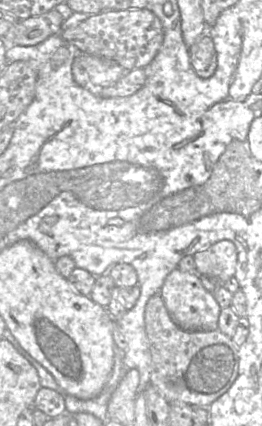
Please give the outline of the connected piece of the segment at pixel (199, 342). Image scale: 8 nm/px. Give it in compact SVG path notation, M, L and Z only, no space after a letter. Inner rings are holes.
M159 294L152 296L145 307L145 330L151 353L150 385L155 387L169 404L190 404L208 408L229 390L239 374L238 347L232 338L219 330L186 331L170 316Z

